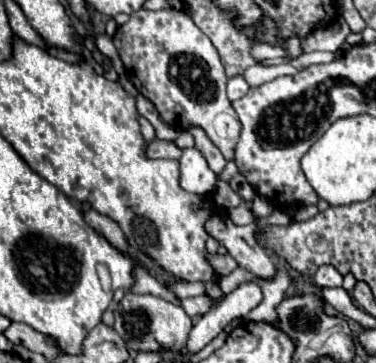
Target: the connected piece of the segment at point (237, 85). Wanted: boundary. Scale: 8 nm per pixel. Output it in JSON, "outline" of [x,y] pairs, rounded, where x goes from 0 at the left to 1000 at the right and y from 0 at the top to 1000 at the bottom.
{"outline":[[[622,209],[622,215],[606,220],[606,270],[612,275],[644,270],[660,248],[665,248],[665,237],[654,231],[654,220],[644,209]]]}

